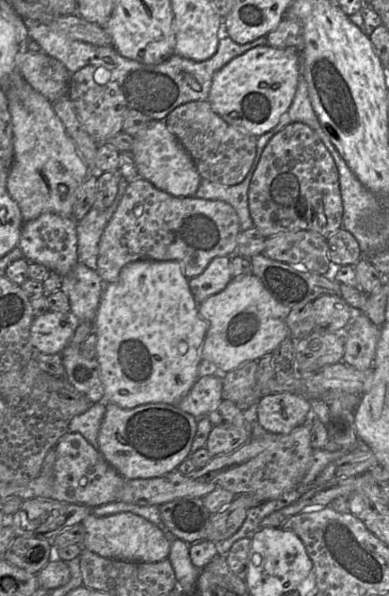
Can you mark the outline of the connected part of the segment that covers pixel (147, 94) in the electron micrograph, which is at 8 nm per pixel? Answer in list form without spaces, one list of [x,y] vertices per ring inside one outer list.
[[[24,20],[29,37],[38,44],[40,51],[60,61],[73,74],[86,65],[102,66],[107,69],[121,91],[128,108],[137,110],[151,120],[165,120],[167,115],[179,105],[191,101],[208,99],[214,74],[233,58],[251,48],[266,45],[267,37],[261,36],[256,40],[238,44],[229,36],[219,39],[215,54],[203,61],[194,61],[177,54],[159,64],[144,64],[123,57],[113,46],[96,46],[78,40],[72,40],[53,30],[48,24],[34,20]]]

